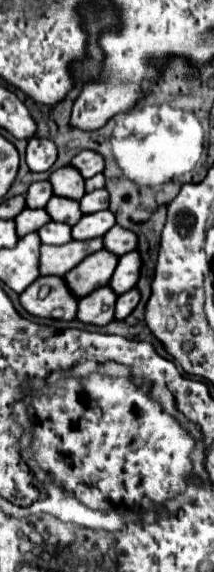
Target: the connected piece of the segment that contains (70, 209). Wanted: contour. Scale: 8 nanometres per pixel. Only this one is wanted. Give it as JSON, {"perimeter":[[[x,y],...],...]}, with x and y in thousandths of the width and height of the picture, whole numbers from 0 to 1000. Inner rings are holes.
{"perimeter":[[[252,341],[252,344],[224,351],[215,369],[234,369],[234,379],[243,379],[252,386],[290,386],[290,390],[318,390],[318,393],[364,390],[364,383],[383,379],[374,355],[364,355],[364,351],[318,348],[318,344],[271,344],[271,341]]]}

